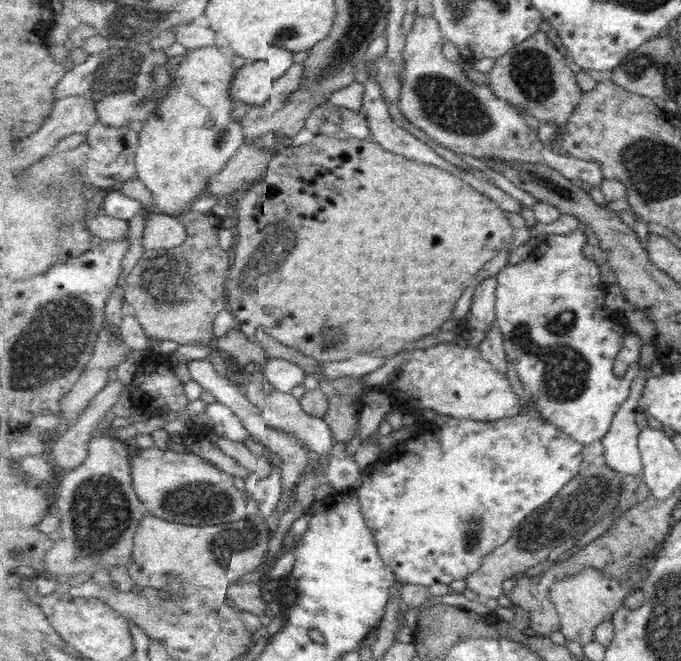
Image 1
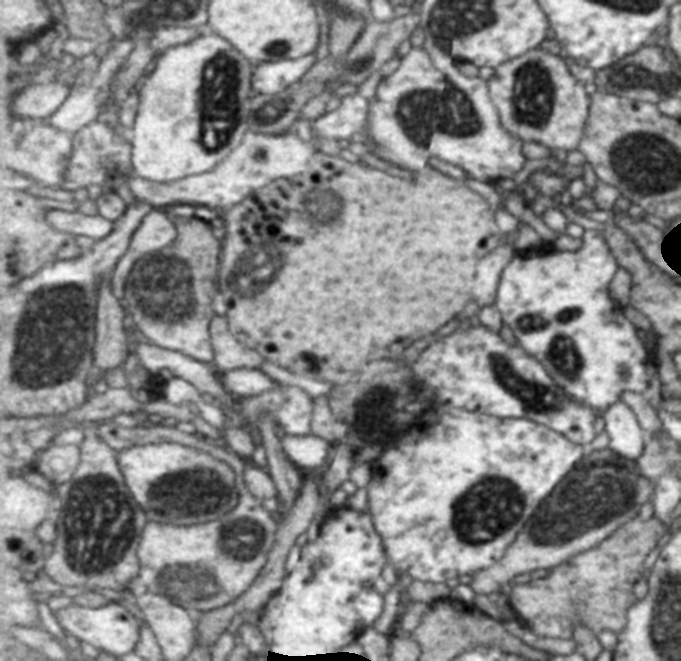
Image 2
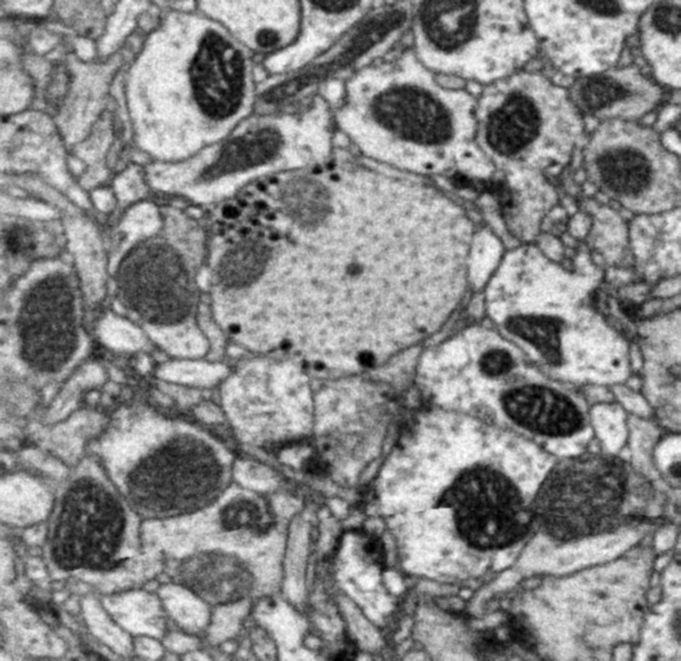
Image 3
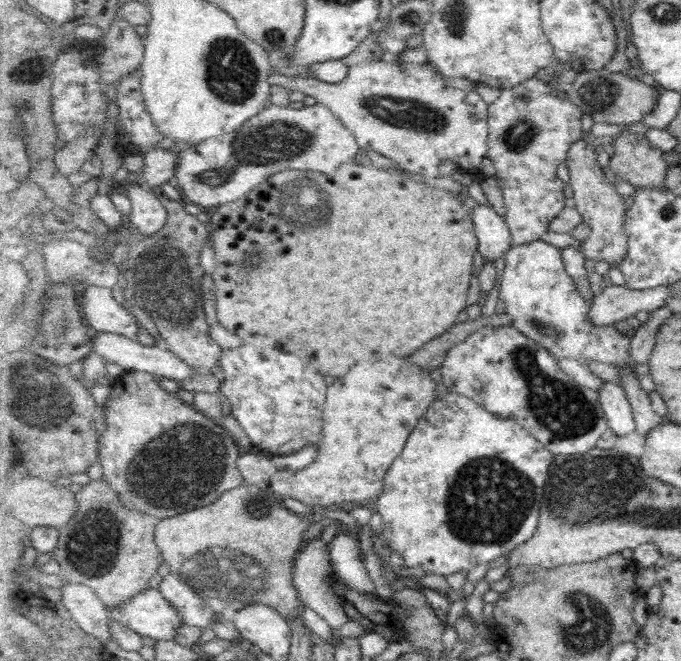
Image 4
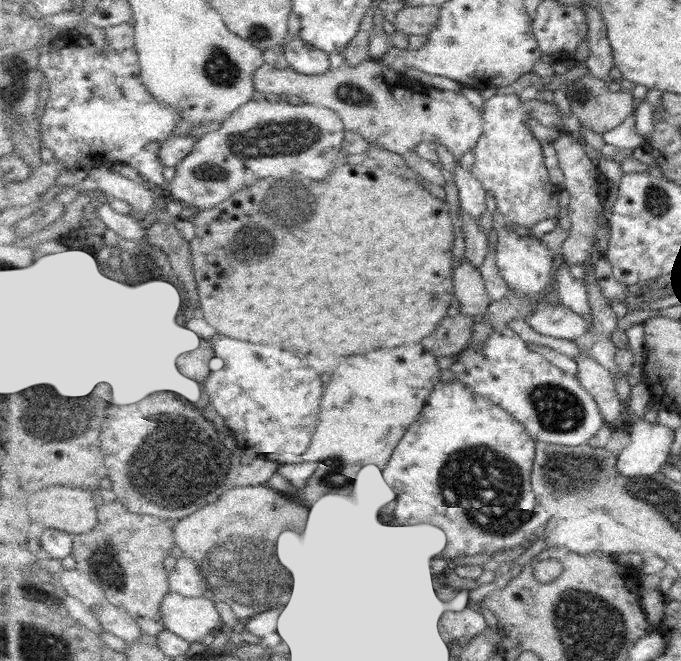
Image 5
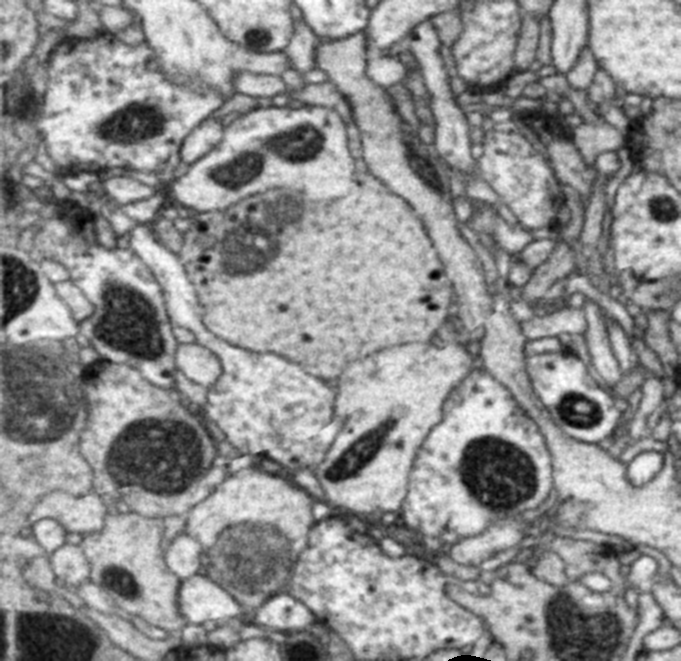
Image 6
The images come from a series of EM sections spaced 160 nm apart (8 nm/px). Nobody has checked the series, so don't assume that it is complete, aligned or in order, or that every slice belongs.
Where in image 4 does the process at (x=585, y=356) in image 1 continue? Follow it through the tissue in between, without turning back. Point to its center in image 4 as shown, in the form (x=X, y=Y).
(x=545, y=303)

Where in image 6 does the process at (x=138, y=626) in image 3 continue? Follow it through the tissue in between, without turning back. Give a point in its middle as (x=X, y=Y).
(x=202, y=599)

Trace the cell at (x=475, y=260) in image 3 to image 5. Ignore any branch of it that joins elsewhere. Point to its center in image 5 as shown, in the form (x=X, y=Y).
(x=473, y=196)

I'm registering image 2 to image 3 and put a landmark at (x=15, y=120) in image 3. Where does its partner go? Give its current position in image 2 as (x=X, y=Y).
(x=22, y=128)

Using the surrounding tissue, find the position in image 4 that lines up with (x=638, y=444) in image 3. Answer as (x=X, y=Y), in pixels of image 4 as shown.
(x=648, y=443)

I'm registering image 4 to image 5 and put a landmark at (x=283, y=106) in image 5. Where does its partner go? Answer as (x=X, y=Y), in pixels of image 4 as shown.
(x=293, y=108)

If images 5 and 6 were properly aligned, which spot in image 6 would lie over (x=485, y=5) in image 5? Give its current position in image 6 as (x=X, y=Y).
(x=487, y=10)

